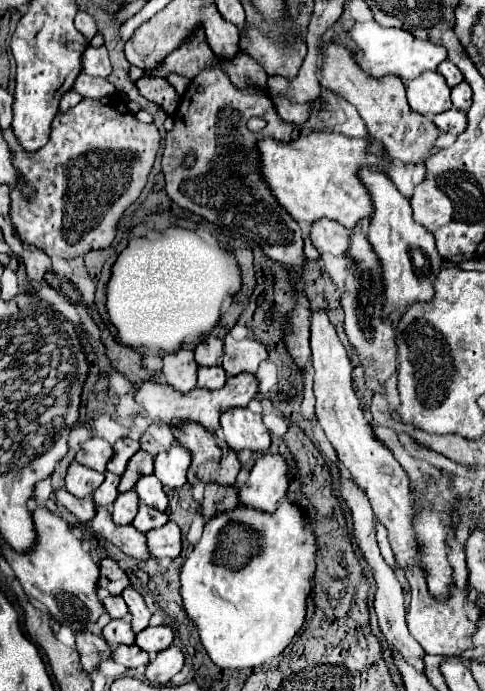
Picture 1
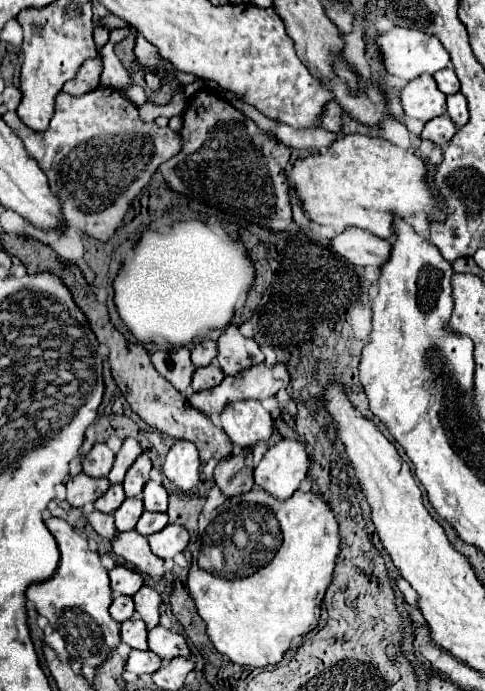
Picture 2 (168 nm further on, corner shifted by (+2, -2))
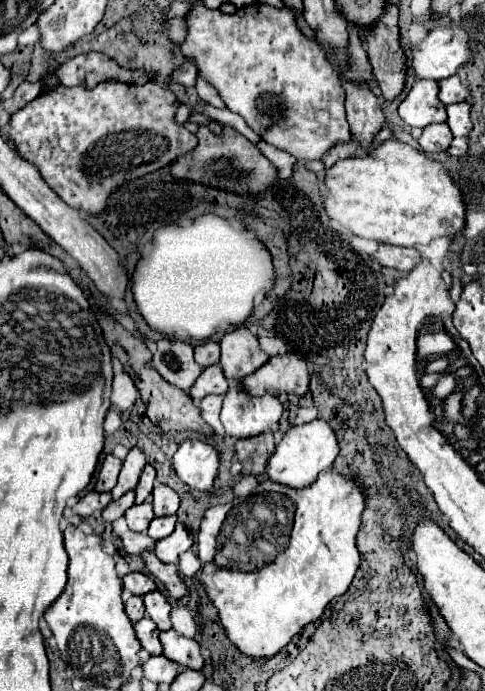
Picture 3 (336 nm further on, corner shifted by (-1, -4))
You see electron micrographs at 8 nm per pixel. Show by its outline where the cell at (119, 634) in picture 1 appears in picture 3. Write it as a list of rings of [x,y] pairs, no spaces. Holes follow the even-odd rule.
[[[143,618],[141,622],[135,622],[135,634],[137,640],[141,642],[141,648],[145,648],[151,656],[159,656],[161,654],[161,642],[159,642],[159,630],[155,626],[155,622],[151,618]]]

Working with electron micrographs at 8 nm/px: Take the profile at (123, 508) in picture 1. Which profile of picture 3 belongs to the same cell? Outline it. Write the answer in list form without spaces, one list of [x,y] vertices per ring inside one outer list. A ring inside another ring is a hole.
[[[147,498],[143,504],[135,504],[131,506],[127,512],[125,512],[125,520],[127,520],[127,526],[133,530],[133,532],[145,532],[149,522],[153,518],[153,510],[151,510],[151,498]]]

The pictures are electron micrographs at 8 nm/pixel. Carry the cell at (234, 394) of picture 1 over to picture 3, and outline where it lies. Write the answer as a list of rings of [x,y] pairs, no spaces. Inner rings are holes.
[[[295,354],[273,356],[259,370],[249,374],[241,384],[243,392],[251,396],[303,396],[309,390],[309,370],[305,360]]]

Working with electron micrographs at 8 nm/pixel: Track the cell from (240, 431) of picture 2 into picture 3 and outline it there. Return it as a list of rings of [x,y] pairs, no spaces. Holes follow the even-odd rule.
[[[241,384],[229,388],[223,400],[221,422],[229,436],[249,438],[275,430],[283,414],[283,406],[273,396],[249,396],[241,392]]]

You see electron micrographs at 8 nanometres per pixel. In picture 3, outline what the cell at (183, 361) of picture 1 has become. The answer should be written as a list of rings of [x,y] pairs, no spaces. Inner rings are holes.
[[[159,340],[157,350],[153,354],[153,368],[173,386],[189,392],[197,376],[201,374],[201,366],[193,360],[193,346],[179,340]]]

